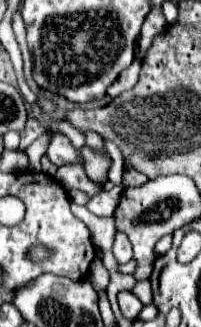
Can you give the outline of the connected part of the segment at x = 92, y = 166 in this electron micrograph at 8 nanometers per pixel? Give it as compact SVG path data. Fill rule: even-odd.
M84 147L82 151L84 151L84 161L86 161L88 177L98 181L98 183L106 183L108 181L108 169L110 169L110 157L108 155L92 153L88 147Z

